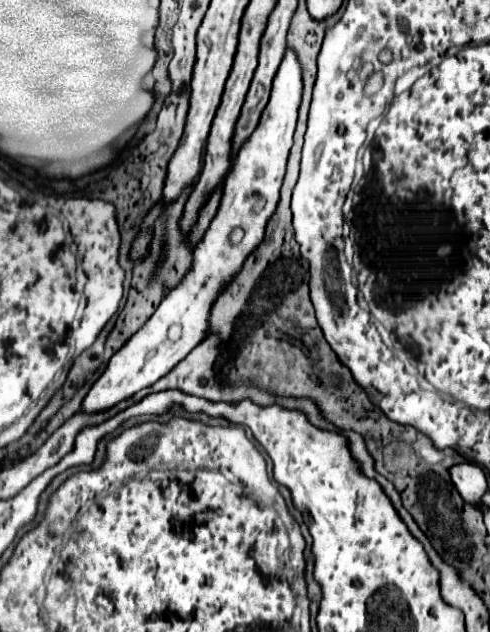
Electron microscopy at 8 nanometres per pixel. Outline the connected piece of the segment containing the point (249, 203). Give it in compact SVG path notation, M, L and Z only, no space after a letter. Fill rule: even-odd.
M285 52L283 62L273 80L273 90L269 104L265 106L259 126L237 150L235 166L225 178L219 208L211 220L203 238L193 246L191 270L183 280L161 300L155 314L113 354L105 372L93 384L83 400L85 412L101 412L127 400L137 390L155 384L163 378L175 364L179 364L209 332L209 316L217 296L231 284L231 280L241 272L247 256L263 242L265 226L275 214L279 202L279 188L285 176L287 156L293 144L293 132L297 124L297 110L301 104L301 66L293 52ZM233 228L243 228L245 236L237 246L229 244L229 232Z

